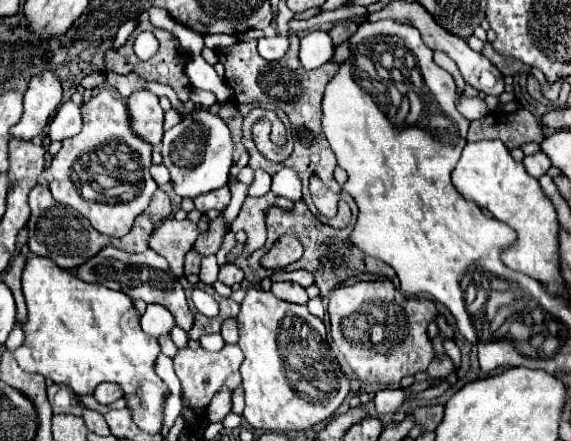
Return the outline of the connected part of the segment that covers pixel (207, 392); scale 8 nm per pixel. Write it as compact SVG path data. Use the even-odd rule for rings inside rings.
M224 345L220 351L210 353L206 349L178 349L176 357L174 357L174 371L178 375L178 379L182 381L182 413L180 417L184 417L184 411L188 409L192 413L192 421L200 423L206 419L206 409L212 401L212 397L222 389L228 387L230 391L234 391L236 387L240 387L242 378L240 375L240 363L242 363L242 351L238 345Z

